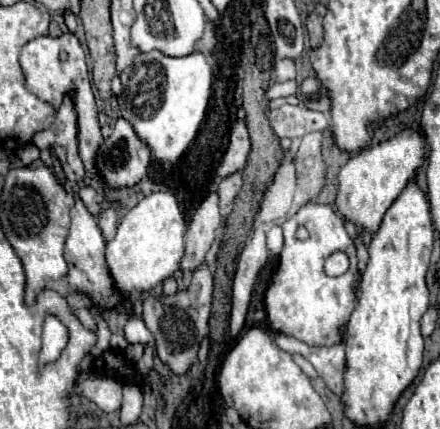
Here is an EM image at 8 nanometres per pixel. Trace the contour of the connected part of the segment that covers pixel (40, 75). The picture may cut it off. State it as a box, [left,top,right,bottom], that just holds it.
[19,32,103,176]

